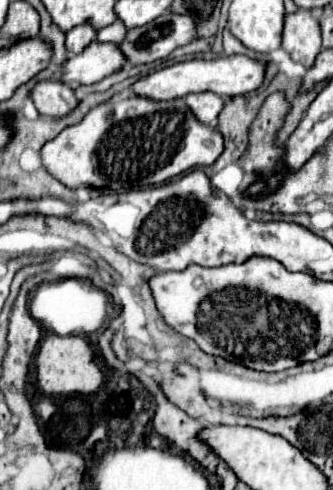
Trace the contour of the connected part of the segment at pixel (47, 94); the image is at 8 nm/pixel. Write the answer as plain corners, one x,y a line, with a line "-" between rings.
43,81
35,85
35,89
31,91
31,99
37,111
47,117
65,117
79,105
73,89
59,81

